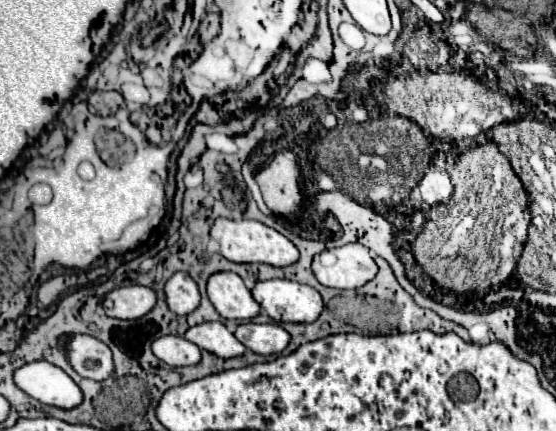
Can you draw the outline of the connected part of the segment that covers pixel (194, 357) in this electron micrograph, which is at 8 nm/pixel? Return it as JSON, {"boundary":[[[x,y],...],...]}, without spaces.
{"boundary":[[[166,335],[152,343],[152,351],[158,359],[172,367],[186,367],[186,365],[198,365],[202,359],[202,349],[184,337]]]}

